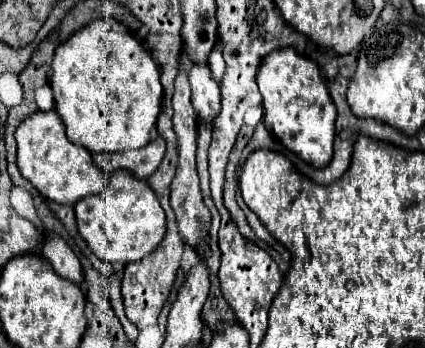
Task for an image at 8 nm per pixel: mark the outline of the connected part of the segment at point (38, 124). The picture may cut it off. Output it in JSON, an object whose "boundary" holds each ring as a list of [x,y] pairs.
{"boundary":[[[56,110],[36,112],[26,118],[16,130],[18,142],[18,168],[20,174],[30,180],[42,196],[58,204],[76,204],[86,196],[100,194],[106,188],[106,174],[98,170],[86,148],[72,144],[66,136],[66,128]]]}

